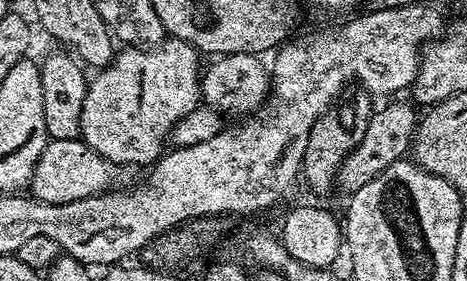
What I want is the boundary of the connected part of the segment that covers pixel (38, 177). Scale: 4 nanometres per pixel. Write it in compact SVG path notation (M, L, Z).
M80 139L50 140L33 172L31 193L43 203L75 203L75 199L124 190L130 184L129 173L128 168L103 159Z

